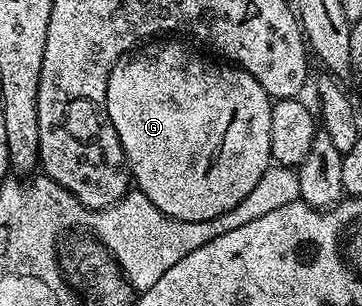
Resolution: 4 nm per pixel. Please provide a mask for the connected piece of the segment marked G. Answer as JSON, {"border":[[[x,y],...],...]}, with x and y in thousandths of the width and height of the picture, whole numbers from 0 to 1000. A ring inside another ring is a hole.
{"border":[[[442,141],[434,154],[409,150],[420,147],[390,150],[384,160],[356,167],[351,180],[340,180],[304,239],[304,265],[293,278],[293,356],[304,369],[315,435],[326,435],[326,461],[337,461],[354,556],[373,608],[403,644],[414,644],[414,657],[431,680],[492,722],[580,722],[635,683],[646,683],[646,670],[657,670],[657,657],[669,657],[669,644],[680,644],[680,631],[691,631],[691,618],[702,618],[702,605],[713,605],[724,565],[735,565],[735,552],[754,529],[746,474],[754,327],[735,304],[735,291],[724,291],[724,278],[713,278],[713,265],[702,265],[702,252],[691,239],[680,239],[657,216],[633,212],[619,199],[583,206],[580,196],[561,193],[547,170],[528,167],[525,157],[506,154],[497,141]]]}

